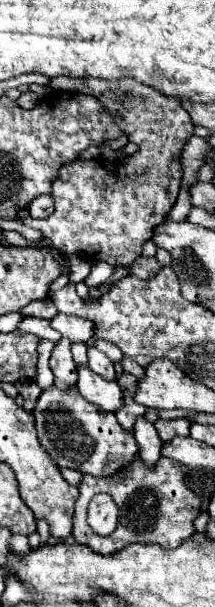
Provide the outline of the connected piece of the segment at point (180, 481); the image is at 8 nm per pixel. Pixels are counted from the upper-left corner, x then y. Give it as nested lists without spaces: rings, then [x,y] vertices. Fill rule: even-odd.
[[[161,457],[155,469],[145,469],[143,461],[135,459],[125,473],[113,477],[93,477],[85,475],[79,485],[79,499],[75,503],[75,517],[73,517],[73,539],[77,543],[89,545],[93,551],[101,555],[111,555],[131,543],[153,543],[161,545],[163,549],[173,549],[181,545],[181,541],[189,539],[195,533],[193,521],[199,515],[199,499],[189,489],[185,469],[167,457]],[[97,493],[109,493],[119,507],[119,521],[117,529],[101,537],[91,531],[87,525],[87,505]]]

